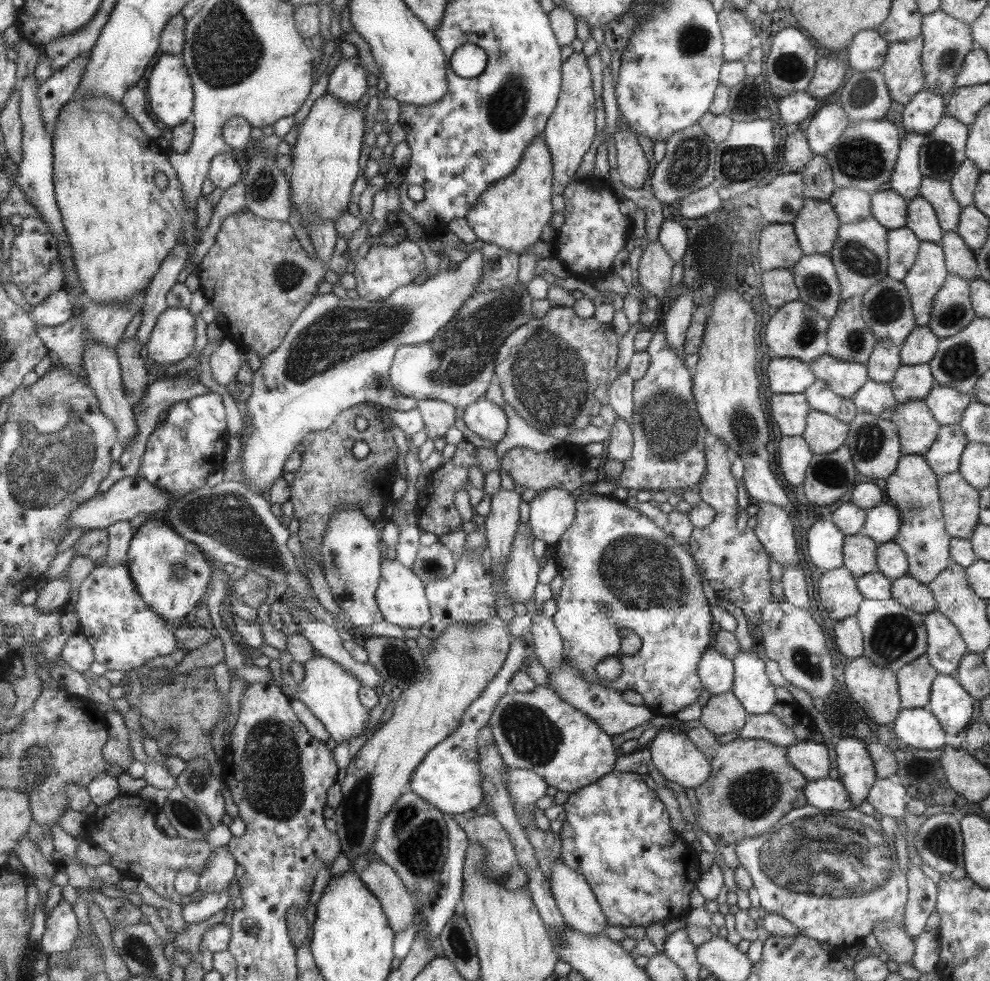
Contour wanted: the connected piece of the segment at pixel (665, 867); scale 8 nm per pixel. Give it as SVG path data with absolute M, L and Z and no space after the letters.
M614 770L592 785L570 793L563 805L566 820L561 833L560 860L577 870L590 884L609 926L648 927L688 915L690 892L700 878L700 866L690 838L672 832L664 804L638 773Z

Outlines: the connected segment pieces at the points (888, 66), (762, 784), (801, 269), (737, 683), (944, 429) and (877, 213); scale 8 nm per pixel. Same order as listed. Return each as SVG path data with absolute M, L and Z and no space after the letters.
M923 38L889 43L888 56L880 71L896 102L907 105L914 95L925 89L926 76L921 65Z
M704 726L693 728L687 734L712 763L712 772L709 774L708 780L695 788L698 800L695 826L710 835L725 863L731 869L735 869L740 865L736 851L737 842L741 842L746 837L760 836L776 825L790 810L808 804L808 799L805 797L805 786L809 780L789 763L785 747L776 743L764 739L742 737L728 743L720 743L716 739L716 735Z
M811 254L803 256L791 269L798 274L797 287L802 290L799 300L828 321L837 316L842 286L833 259L824 254Z
M741 650L733 658L735 670L732 692L737 695L749 715L771 713L770 708L776 704L774 686L770 684L764 660L754 654Z
M960 424L941 426L937 441L923 458L928 460L929 466L938 477L960 472L962 454L965 453L968 444L969 440L966 439L966 434L962 431Z
M894 189L872 195L872 216L889 231L906 227L908 200Z

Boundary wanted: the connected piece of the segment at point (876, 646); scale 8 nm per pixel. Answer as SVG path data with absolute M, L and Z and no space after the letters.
M892 596L884 600L864 599L855 616L863 634L863 656L869 658L874 666L896 672L928 651L928 631L925 627L924 614L910 610Z

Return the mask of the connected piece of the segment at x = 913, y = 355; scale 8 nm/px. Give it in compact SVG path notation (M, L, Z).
M928 325L917 326L905 344L900 346L901 364L916 366L928 364L937 354L941 339L930 330Z

